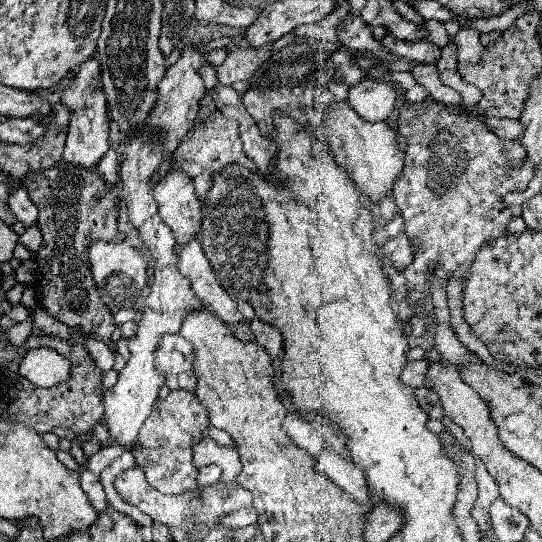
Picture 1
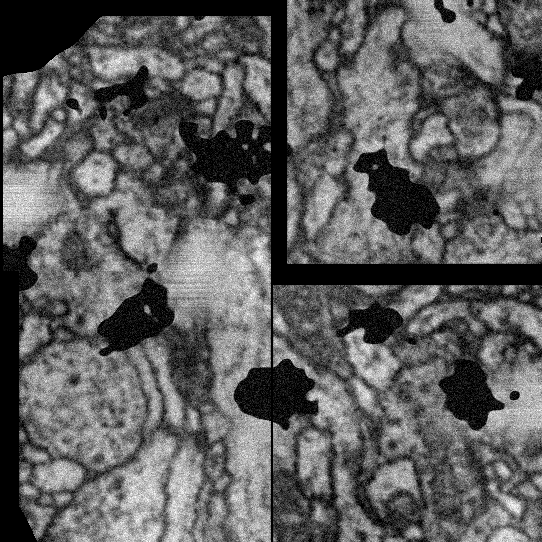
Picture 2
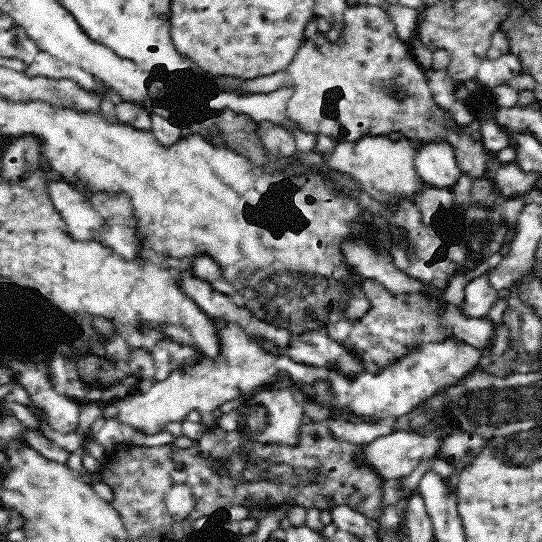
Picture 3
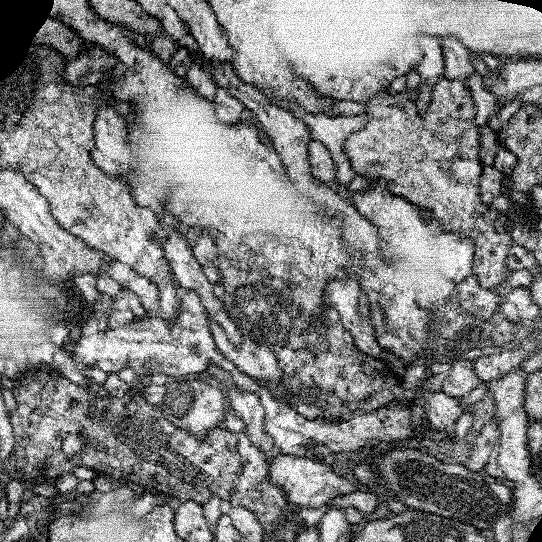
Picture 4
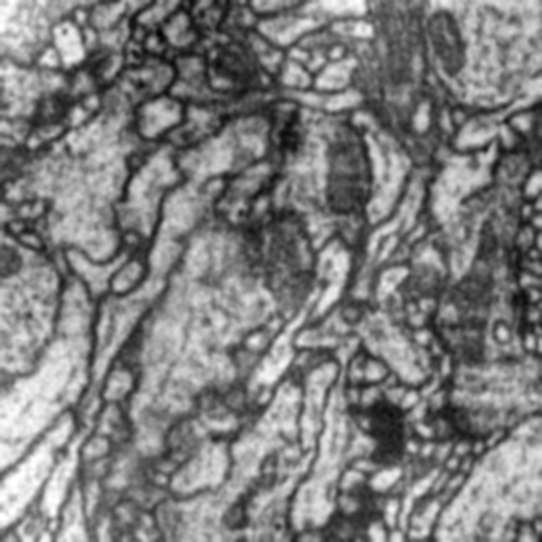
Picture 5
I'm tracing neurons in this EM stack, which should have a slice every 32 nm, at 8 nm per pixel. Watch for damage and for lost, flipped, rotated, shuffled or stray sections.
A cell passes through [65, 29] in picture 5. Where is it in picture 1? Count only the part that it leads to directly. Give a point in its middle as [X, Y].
[469, 50]

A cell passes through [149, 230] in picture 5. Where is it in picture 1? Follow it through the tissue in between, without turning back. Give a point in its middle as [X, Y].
[368, 152]

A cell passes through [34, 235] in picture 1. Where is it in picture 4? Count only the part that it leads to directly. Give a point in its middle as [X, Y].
[212, 514]

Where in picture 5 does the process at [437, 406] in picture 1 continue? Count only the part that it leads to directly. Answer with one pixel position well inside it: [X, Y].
[110, 423]

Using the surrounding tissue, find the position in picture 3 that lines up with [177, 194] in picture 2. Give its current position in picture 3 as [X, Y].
[387, 232]

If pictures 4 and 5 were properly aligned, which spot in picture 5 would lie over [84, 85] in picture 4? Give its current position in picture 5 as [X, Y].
[156, 524]

